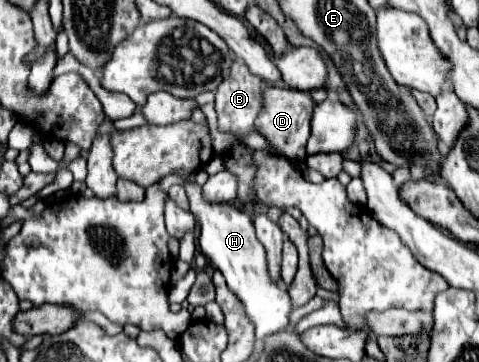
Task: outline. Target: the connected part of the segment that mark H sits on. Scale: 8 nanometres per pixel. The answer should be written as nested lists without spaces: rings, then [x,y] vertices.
[[[185,185],[185,189],[189,195],[191,213],[199,221],[199,247],[203,255],[209,259],[209,263],[223,273],[229,289],[243,303],[247,319],[255,325],[255,337],[263,341],[263,337],[269,337],[269,335],[275,335],[277,331],[287,329],[291,325],[289,315],[293,311],[291,299],[287,289],[281,287],[269,275],[267,255],[255,237],[255,227],[249,215],[241,213],[239,209],[227,203],[217,203],[217,205],[207,203],[201,197],[201,187],[197,185]]]

